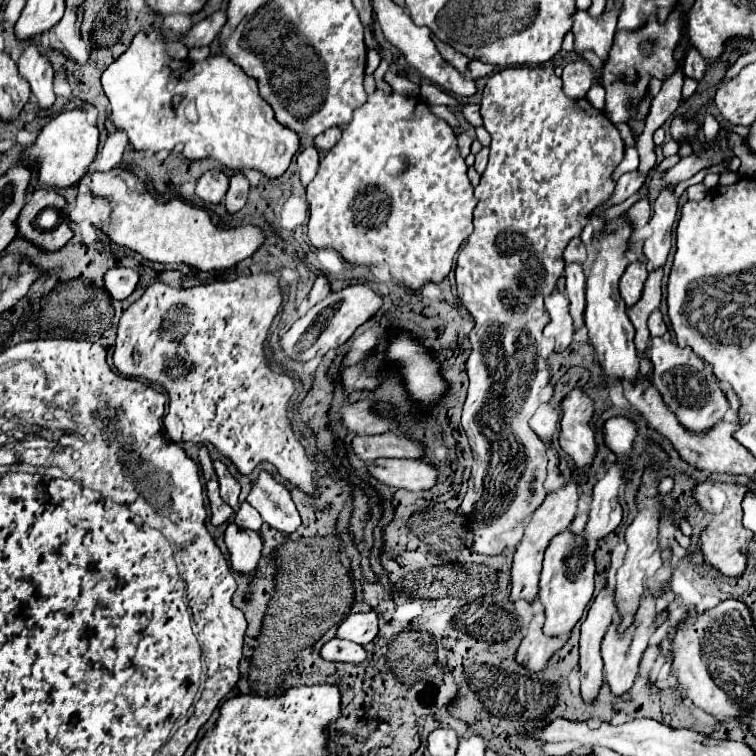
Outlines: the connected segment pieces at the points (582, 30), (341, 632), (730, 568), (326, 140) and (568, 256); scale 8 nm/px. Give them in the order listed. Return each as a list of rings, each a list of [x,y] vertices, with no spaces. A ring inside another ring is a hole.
[[[618,7],[610,13],[600,15],[600,19],[592,19],[586,11],[576,9],[570,29],[574,35],[574,53],[580,57],[582,51],[590,49],[604,63],[608,59],[608,51],[614,41],[616,17],[618,17]]]
[[[348,613],[336,629],[338,639],[348,639],[358,645],[370,643],[378,633],[378,615],[368,613]]]
[[[698,483],[692,489],[692,499],[698,503],[698,507],[712,515],[712,521],[698,537],[698,549],[702,551],[702,557],[706,563],[710,563],[714,569],[718,569],[726,577],[740,577],[746,571],[750,553],[746,551],[746,545],[754,541],[754,535],[742,527],[742,499],[748,493],[746,487],[740,485],[722,485],[722,483]]]
[[[330,127],[328,131],[314,137],[314,143],[320,151],[330,151],[340,141],[340,137],[342,137],[342,129],[340,127]]]
[[[574,237],[568,247],[564,249],[564,263],[570,265],[570,263],[584,263],[586,261],[586,249],[584,245],[580,243],[578,237]]]

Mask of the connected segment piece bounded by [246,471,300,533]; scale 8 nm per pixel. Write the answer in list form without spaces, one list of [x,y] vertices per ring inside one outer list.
[[[260,471],[260,477],[252,485],[246,501],[272,529],[292,533],[300,525],[300,515],[292,503],[290,491],[276,483],[268,471]]]

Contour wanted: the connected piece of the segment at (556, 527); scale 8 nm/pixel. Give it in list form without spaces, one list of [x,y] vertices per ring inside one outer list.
[[[568,483],[564,487],[560,487],[556,493],[550,493],[544,503],[538,507],[538,511],[532,515],[530,523],[524,529],[524,537],[514,553],[514,561],[512,561],[512,571],[510,571],[510,579],[512,579],[512,591],[510,591],[510,601],[516,603],[520,599],[532,603],[538,597],[538,577],[542,571],[542,559],[546,553],[546,547],[550,545],[550,539],[554,539],[554,535],[560,535],[562,531],[566,531],[574,519],[574,511],[578,505],[578,487],[574,483]]]

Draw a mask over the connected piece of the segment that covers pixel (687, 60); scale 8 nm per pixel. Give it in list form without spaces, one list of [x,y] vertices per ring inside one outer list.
[[[690,47],[686,57],[684,57],[684,75],[694,77],[694,79],[700,81],[702,75],[704,75],[704,69],[706,69],[704,57],[700,55],[700,51],[696,47]]]

